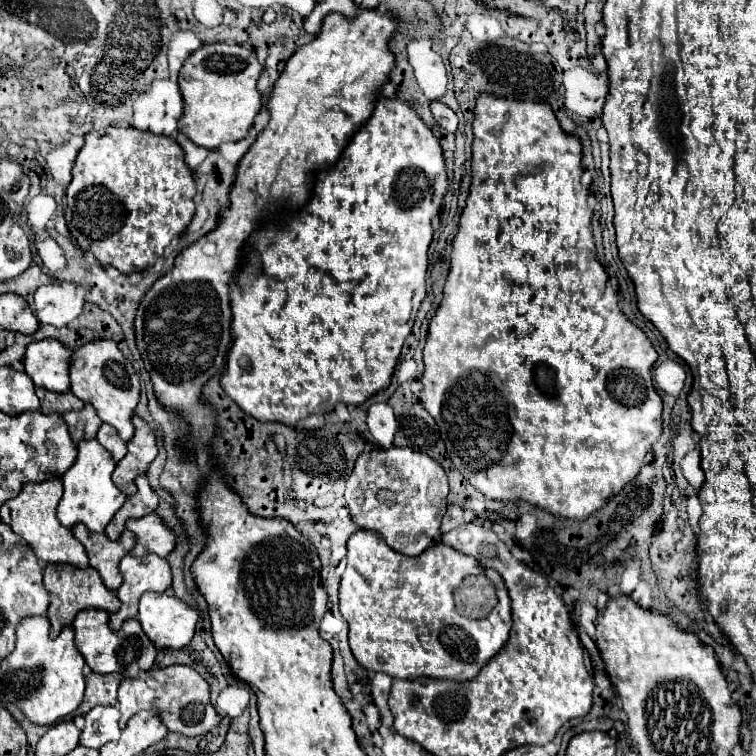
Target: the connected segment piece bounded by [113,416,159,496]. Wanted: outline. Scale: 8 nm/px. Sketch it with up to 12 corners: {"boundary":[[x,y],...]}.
{"boundary":[[139,416],[135,436],[113,472],[127,496],[137,492],[135,478],[155,460],[157,436]]}

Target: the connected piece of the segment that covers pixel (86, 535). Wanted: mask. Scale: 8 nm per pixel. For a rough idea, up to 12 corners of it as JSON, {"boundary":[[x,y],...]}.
{"boundary":[[85,524],[71,530],[85,546],[103,584],[117,590],[123,580],[119,562],[135,546],[135,536],[119,540],[95,534]]}

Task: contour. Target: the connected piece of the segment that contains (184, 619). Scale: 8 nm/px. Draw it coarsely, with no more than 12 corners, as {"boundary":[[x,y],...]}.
{"boundary":[[171,592],[139,600],[143,632],[159,650],[185,648],[197,612]]}

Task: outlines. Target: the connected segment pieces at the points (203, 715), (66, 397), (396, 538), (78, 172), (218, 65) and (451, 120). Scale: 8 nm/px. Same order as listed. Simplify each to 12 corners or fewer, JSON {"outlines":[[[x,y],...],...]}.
{"outlines":[[[165,666],[119,686],[123,728],[159,710],[171,732],[201,736],[221,722],[191,666]],[[35,388],[41,412],[59,412],[83,408],[73,392],[47,392]],[[411,448],[363,452],[353,522],[419,556],[441,542],[447,476]],[[85,136],[65,196],[81,250],[143,272],[195,216],[175,140]],[[205,44],[179,70],[179,132],[207,150],[247,136],[261,64]],[[431,102],[431,112],[441,128],[457,130],[457,116],[443,102]]]}

